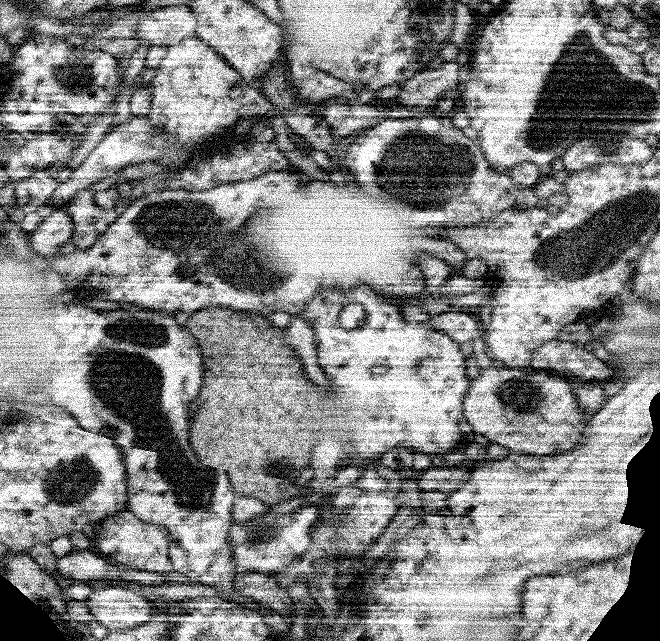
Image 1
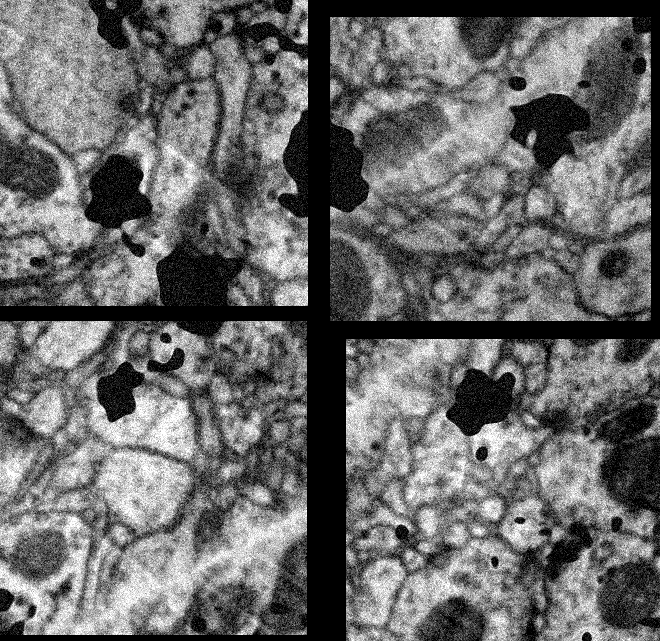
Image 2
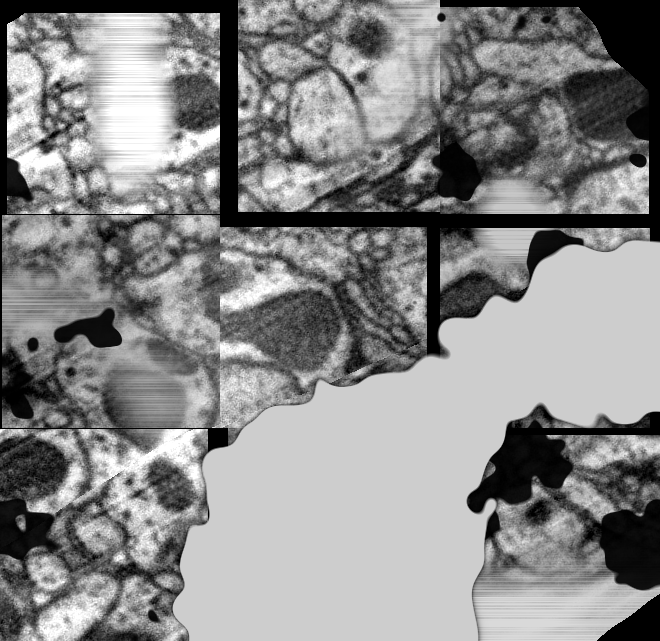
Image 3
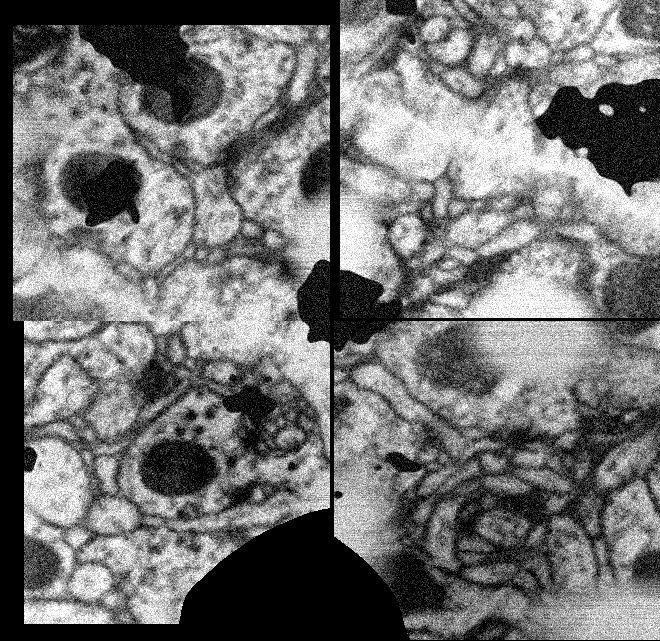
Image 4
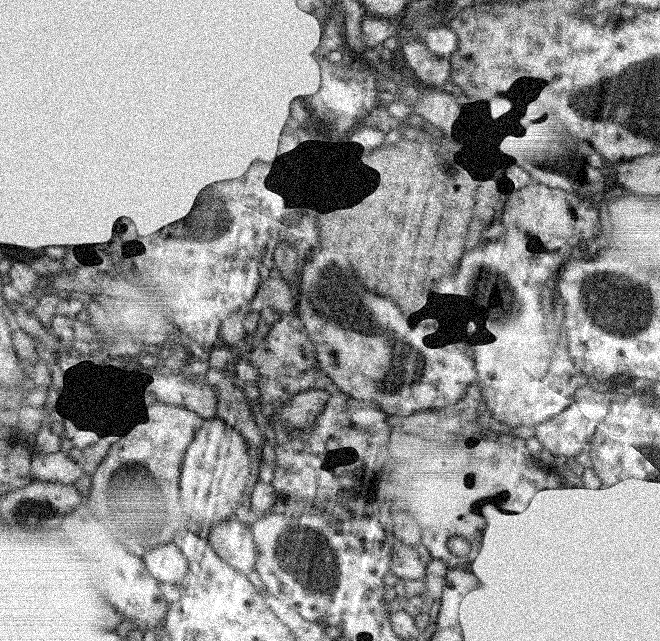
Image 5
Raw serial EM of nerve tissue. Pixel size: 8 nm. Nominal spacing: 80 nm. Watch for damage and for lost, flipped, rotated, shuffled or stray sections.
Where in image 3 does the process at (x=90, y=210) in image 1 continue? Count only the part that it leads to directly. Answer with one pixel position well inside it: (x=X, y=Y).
(x=158, y=256)

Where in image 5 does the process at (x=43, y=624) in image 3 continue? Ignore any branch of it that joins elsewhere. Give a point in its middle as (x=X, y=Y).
(x=655, y=175)

